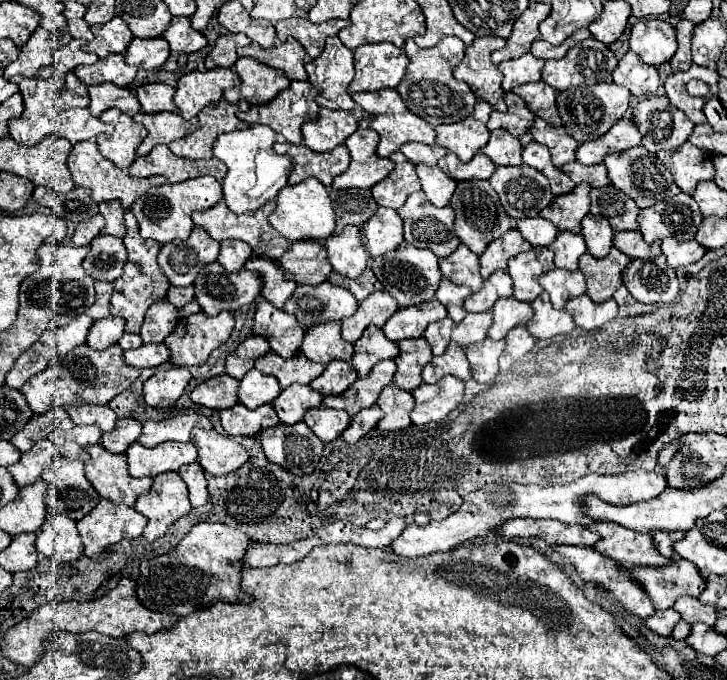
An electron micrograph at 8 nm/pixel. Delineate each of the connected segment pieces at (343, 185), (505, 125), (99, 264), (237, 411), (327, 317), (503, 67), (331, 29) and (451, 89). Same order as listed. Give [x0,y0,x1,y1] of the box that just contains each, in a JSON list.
[[332,129,394,189],[488,93,534,137],[84,235,126,281],[220,403,280,437],[284,281,356,329],[498,53,544,91],[276,17,350,59],[396,37,476,127]]

